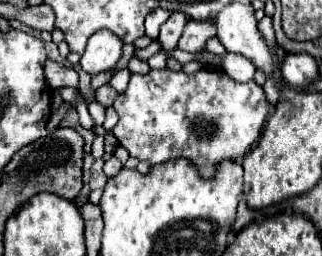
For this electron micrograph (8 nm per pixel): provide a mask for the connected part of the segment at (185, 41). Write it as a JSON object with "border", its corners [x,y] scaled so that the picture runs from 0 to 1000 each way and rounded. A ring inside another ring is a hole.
{"border":[[[590,74],[578,113],[571,113],[571,137],[559,145],[553,160],[553,184],[565,199],[584,199],[584,207],[615,207],[640,184],[640,160],[652,145],[671,137],[671,113],[652,82],[602,82]]]}

